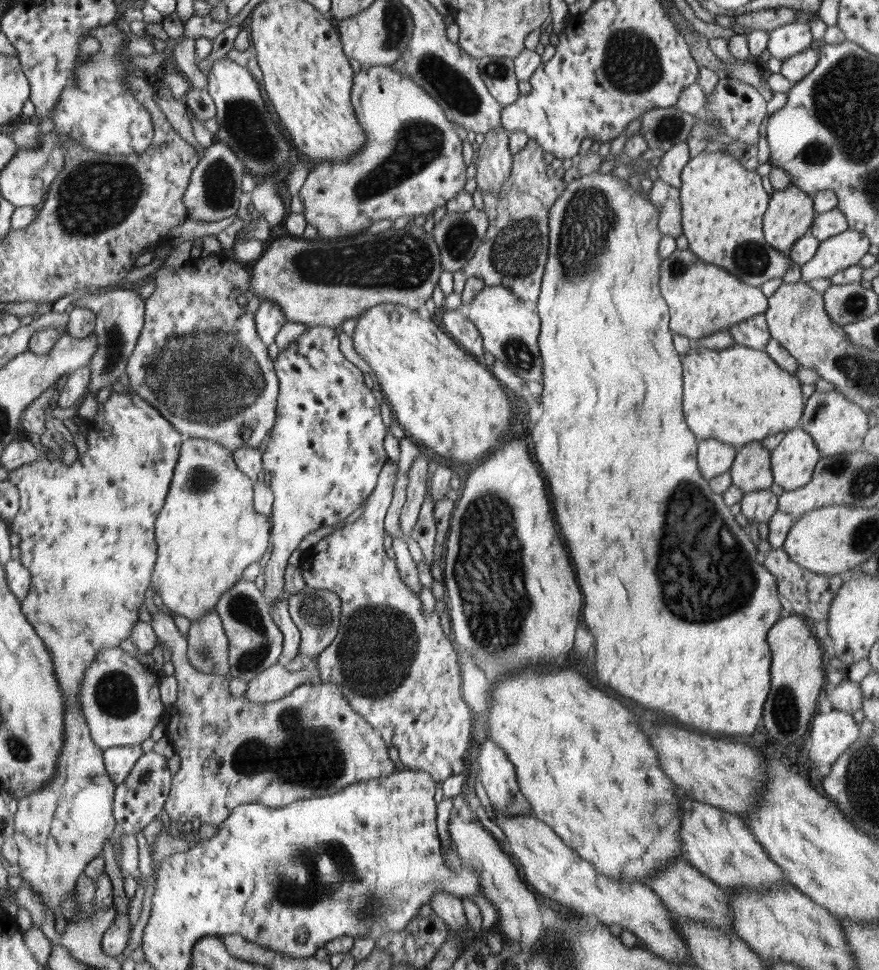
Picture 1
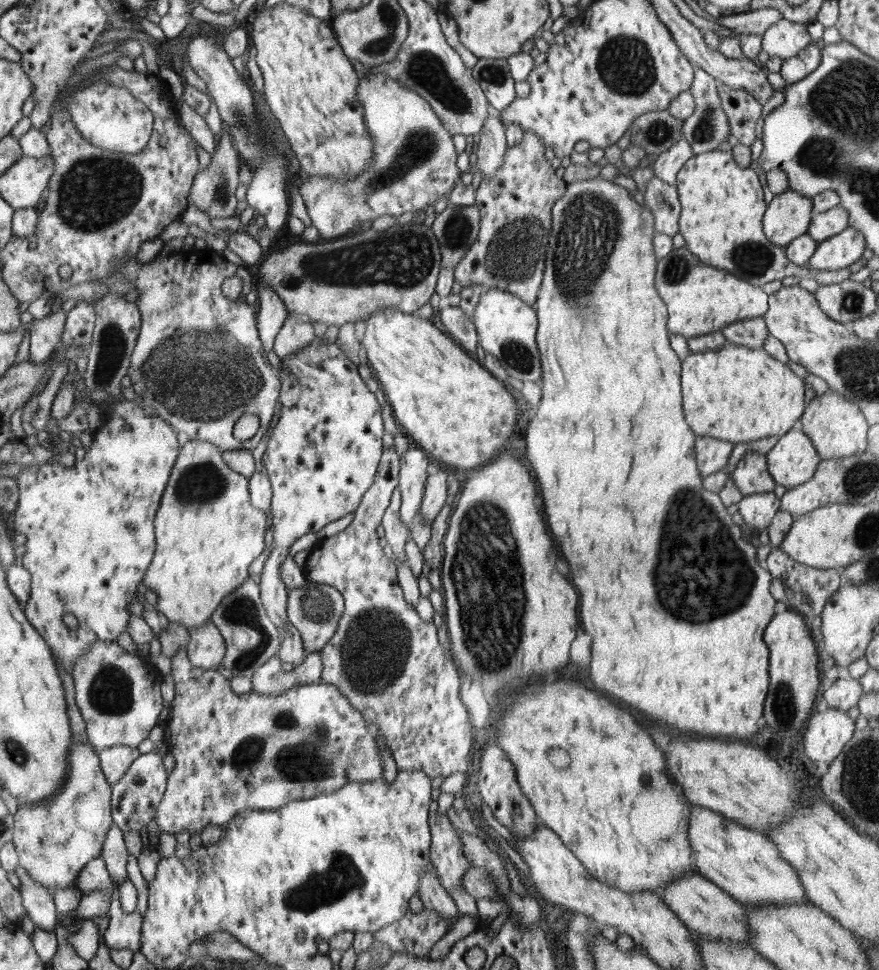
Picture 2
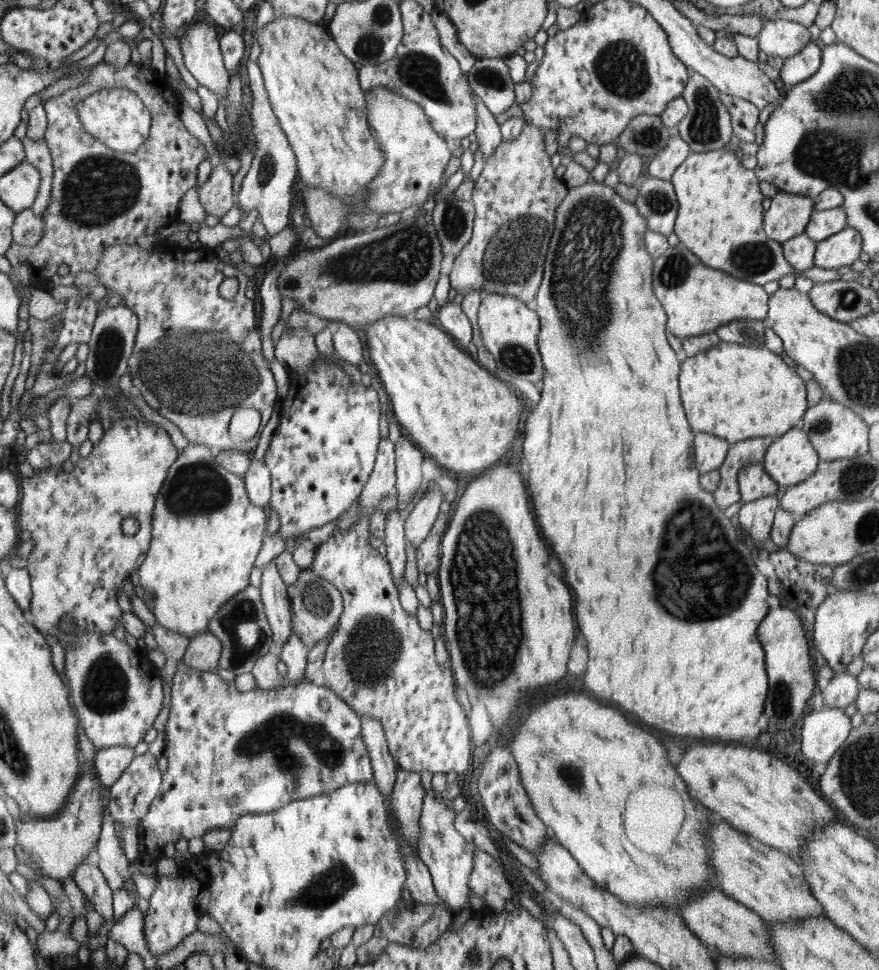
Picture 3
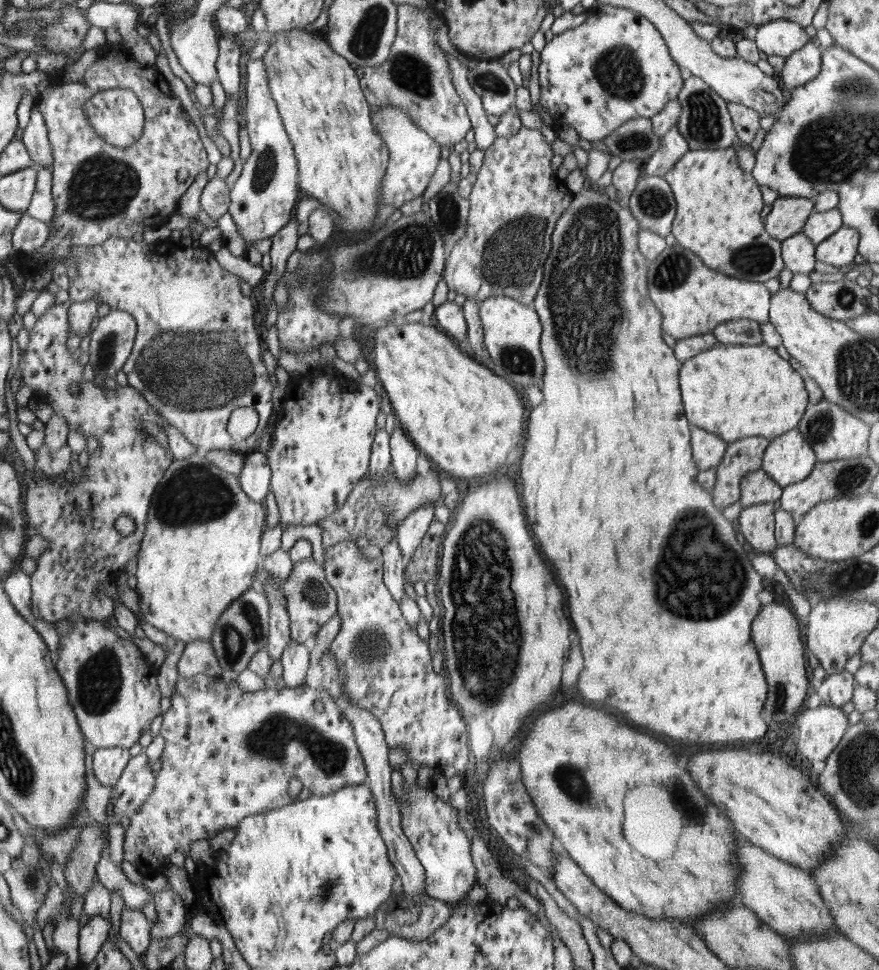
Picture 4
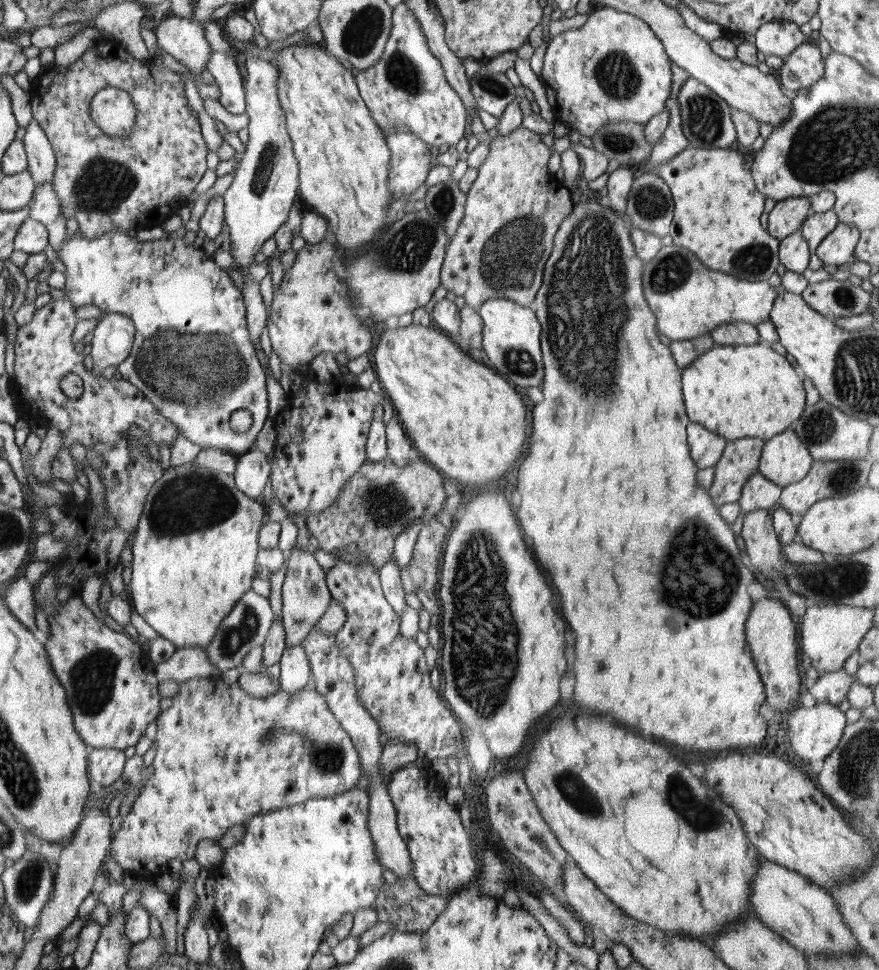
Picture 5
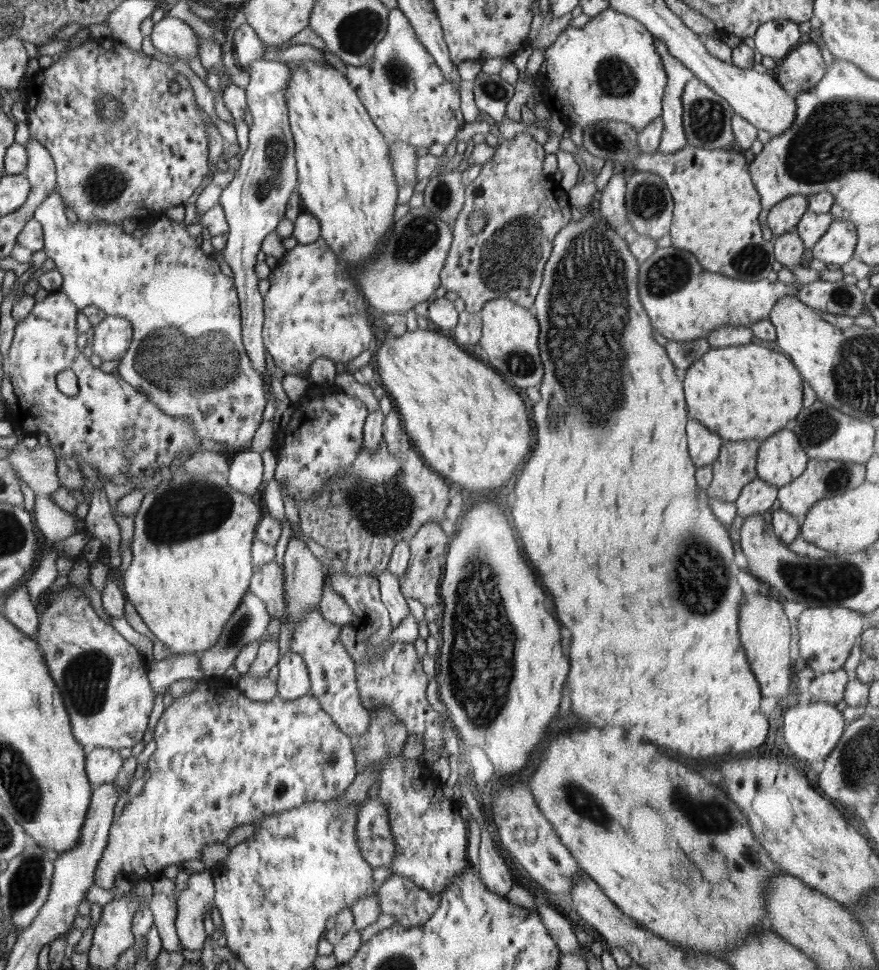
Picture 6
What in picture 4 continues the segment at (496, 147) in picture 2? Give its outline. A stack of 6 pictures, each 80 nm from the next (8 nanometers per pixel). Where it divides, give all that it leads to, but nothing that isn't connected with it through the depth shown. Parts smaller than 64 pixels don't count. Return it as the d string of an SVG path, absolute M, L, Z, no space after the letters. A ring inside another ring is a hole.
M442 49L441 51L449 62L454 86L466 105L472 130L475 132L476 146L485 151L497 139L494 125L488 121L487 112L484 110L481 98L474 92L467 79L468 67L452 55L446 54Z

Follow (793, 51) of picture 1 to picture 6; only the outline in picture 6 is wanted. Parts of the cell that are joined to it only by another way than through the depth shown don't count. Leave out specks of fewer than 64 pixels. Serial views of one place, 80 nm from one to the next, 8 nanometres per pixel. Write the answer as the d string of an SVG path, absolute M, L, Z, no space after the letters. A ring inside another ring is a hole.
M772 20L762 24L754 36L756 50L780 62L800 42L806 40L799 26L790 20Z

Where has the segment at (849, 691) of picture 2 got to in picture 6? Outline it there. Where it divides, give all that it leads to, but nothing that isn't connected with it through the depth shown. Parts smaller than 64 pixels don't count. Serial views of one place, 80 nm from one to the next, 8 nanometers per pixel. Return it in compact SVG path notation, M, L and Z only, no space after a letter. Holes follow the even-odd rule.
M843 668L836 672L815 676L809 687L812 701L836 706L843 699L848 681L847 672Z

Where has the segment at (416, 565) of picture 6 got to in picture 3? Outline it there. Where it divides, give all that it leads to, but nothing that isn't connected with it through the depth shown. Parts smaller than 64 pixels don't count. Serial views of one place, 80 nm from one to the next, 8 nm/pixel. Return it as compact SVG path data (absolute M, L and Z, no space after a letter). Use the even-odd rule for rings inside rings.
M439 513L428 536L417 546L418 571L436 574L440 566L440 547L448 526L447 513Z

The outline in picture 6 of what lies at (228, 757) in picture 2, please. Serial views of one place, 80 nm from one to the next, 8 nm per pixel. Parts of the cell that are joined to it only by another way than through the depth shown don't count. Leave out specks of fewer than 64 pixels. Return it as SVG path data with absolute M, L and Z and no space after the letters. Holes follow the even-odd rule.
M202 678L198 680L197 685L194 685L194 688L189 693L183 694L179 698L174 698L172 705L162 713L153 735L156 741L156 751L150 756L147 762L150 775L152 776L146 782L146 786L143 787L142 792L130 799L129 803L125 804L120 817L114 819L111 824L108 843L96 867L94 876L95 884L98 886L106 890L115 889L115 874L119 872L132 880L135 876L146 878L150 874L160 873L169 865L187 865L188 862L201 858L204 846L224 844L236 826L258 822L264 817L299 807L301 804L307 802L332 801L342 796L346 792L346 789L354 783L357 776L353 747L354 741L339 730L338 725L322 710L320 702L310 692L300 698L296 698L296 700L292 700L292 702L288 702L288 700L283 699L278 694L268 702L254 702L254 700L250 700L240 689L222 688L222 684L210 686L210 682L207 679Z

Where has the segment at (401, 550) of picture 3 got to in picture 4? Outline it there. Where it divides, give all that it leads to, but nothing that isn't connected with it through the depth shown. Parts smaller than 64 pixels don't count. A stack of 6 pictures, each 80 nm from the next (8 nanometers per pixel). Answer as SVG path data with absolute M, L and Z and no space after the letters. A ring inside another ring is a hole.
M397 534L382 549L380 560L384 565L384 584L388 587L389 593L394 597L394 600L400 602L405 593L405 568L409 559L402 554Z

